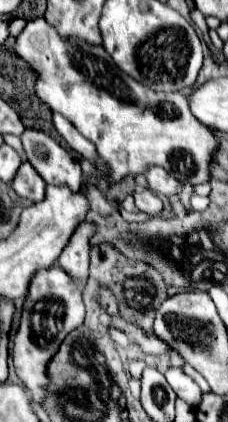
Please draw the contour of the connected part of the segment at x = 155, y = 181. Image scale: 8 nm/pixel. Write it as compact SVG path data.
M150 167L150 171L146 173L146 179L150 183L150 189L154 189L160 195L178 195L182 191L182 183L176 181L172 175L168 175L164 169L160 167Z

